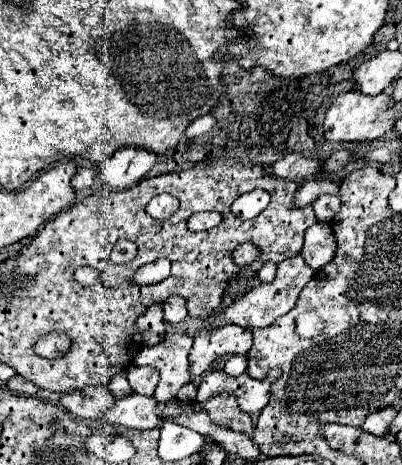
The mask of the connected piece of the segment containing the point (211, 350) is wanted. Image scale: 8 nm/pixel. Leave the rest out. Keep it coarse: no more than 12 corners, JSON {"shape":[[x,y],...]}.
{"shape":[[202,330],[190,350],[190,380],[224,354],[246,354],[252,332]]}

